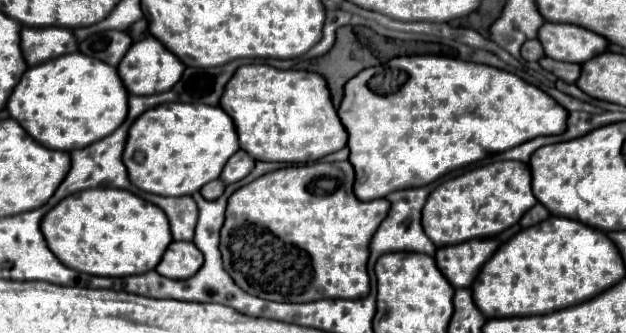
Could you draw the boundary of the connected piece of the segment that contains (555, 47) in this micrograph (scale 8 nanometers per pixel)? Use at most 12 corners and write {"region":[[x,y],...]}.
{"region":[[544,22],[546,56],[584,64],[606,38],[574,24]]}

